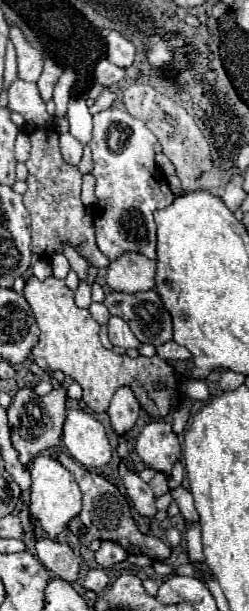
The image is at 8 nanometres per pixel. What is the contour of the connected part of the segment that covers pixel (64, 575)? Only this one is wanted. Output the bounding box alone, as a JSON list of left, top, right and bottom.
[30,517,80,583]

